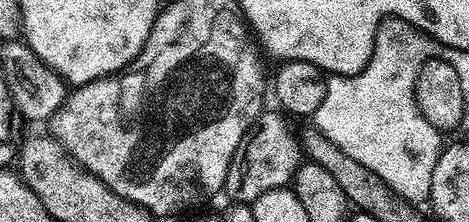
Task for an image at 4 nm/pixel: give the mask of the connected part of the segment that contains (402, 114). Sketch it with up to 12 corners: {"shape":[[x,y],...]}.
{"shape":[[399,16],[331,75],[313,127],[418,206],[443,133],[416,78],[442,43]]}

